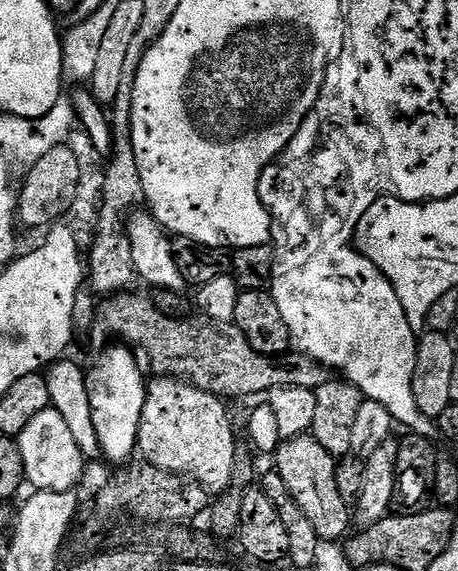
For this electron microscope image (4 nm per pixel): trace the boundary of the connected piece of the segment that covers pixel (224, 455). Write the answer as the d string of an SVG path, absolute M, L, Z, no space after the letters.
M154 377L149 380L144 401L144 413L140 417L140 433L137 450L142 451L141 458L149 466L159 471L168 471L172 475L181 476L182 471L194 467L190 471L191 480L197 481L210 493L221 493L230 488L230 478L234 462L238 456L239 444L234 443L234 427L230 424L230 415L219 396L187 383L185 379L173 377Z

